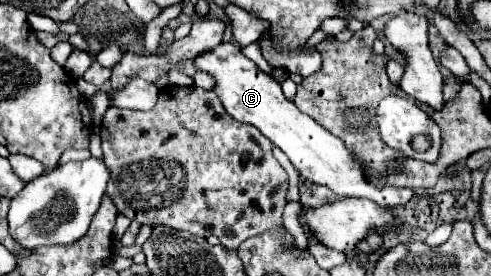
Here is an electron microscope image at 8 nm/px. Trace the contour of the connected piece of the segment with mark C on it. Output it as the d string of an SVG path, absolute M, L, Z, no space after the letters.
M220 42L214 50L202 52L194 58L196 70L202 70L214 78L212 92L218 94L218 98L224 104L224 110L236 118L238 122L246 122L256 126L272 144L276 144L288 160L296 166L300 176L308 182L326 184L330 190L334 190L340 196L350 198L372 198L380 206L400 206L406 204L413 197L411 188L372 188L362 178L360 164L352 158L352 154L346 150L340 138L334 138L326 128L322 128L316 120L302 114L294 102L286 100L282 94L280 84L262 72L256 62L246 58L238 46L232 42Z

